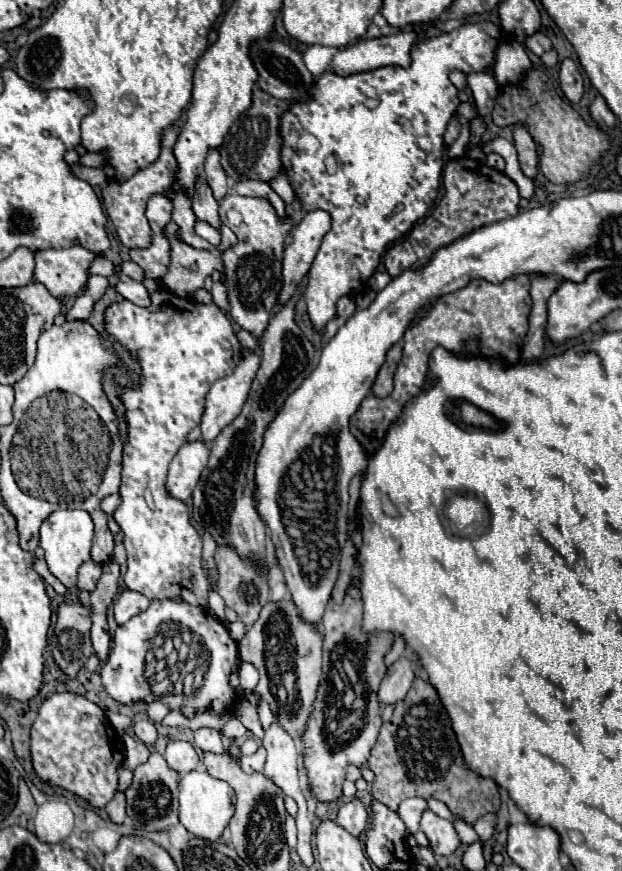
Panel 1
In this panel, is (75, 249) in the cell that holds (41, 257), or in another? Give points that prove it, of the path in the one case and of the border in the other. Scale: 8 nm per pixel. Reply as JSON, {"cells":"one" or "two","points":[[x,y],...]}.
{"cells":"one","points":[[49,256]]}

